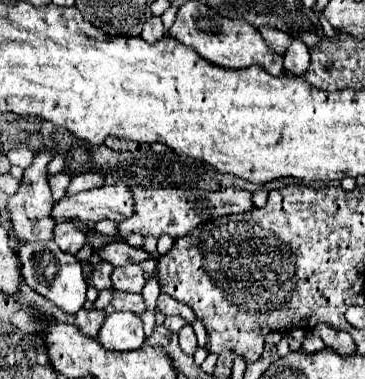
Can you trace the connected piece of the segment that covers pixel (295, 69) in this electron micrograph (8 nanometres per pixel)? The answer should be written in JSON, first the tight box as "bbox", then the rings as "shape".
{"bbox":[285,38,309,76],"shape":[[[291,38],[289,52],[285,54],[285,72],[291,76],[305,76],[309,72],[309,66],[309,48],[299,38]]]}

